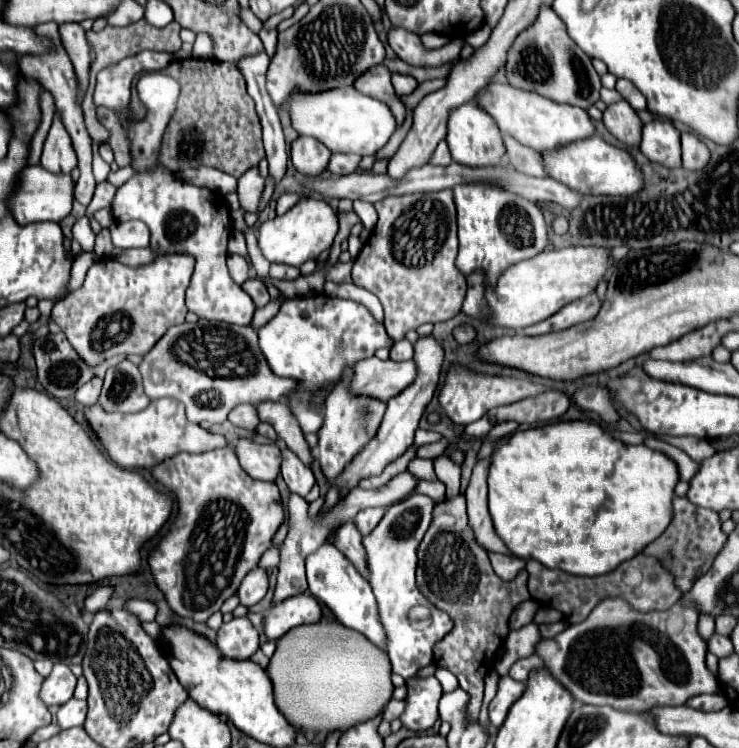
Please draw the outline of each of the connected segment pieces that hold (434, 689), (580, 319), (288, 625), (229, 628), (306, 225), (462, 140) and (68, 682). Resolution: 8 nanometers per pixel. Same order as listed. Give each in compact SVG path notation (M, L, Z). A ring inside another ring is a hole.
M435 676L431 678L411 678L407 680L407 708L401 714L401 722L411 732L425 732L429 730L439 718L439 698L443 696L441 684Z
M591 294L587 298L581 298L577 302L567 304L563 310L559 310L551 318L547 318L547 320L543 320L539 324L523 328L521 334L525 334L525 336L539 336L539 334L567 330L571 326L577 326L577 324L583 324L583 322L595 318L597 312L599 312L599 308L601 308L601 302L599 302L597 294Z
M299 594L299 596L291 596L291 598L275 604L269 610L269 616L265 618L263 632L271 640L277 640L295 626L315 624L319 620L321 620L319 602L311 594Z
M233 618L233 620L219 628L217 646L221 654L227 658L247 660L259 648L259 632L253 628L249 618Z
M301 198L291 210L275 220L267 220L259 228L259 248L269 262L283 262L291 266L301 266L307 260L315 260L323 250L331 248L333 238L339 230L339 218L325 200Z
M467 102L459 106L451 116L447 124L447 144L451 150L451 156L457 164L479 168L479 166L497 166L501 164L501 158L505 154L505 144L503 136L499 132L499 126L495 120L483 112L475 102Z
M57 662L53 666L53 672L43 680L41 700L47 706L53 706L53 704L61 706L61 704L65 704L73 696L75 682L77 682L77 678L73 676L71 668L67 664L63 664L63 662Z

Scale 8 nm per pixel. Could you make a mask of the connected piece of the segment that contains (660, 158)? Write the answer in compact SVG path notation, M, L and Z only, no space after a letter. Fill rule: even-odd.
M655 118L643 126L641 152L665 168L681 166L681 132L671 120Z

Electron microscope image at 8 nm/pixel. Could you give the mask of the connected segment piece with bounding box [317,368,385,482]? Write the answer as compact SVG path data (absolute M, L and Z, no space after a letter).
M351 368L343 374L345 382L337 384L329 392L329 396L325 400L325 422L323 422L321 430L317 432L317 436L319 436L319 464L321 464L323 474L331 482L343 472L343 468L351 462L351 458L375 436L375 430L379 428L379 422L383 420L383 414L385 414L385 402L349 394L349 388L347 388L349 376L351 376Z

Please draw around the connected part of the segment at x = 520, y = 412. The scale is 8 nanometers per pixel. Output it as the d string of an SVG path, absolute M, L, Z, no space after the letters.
M557 390L551 392L543 392L539 396L515 402L515 404L507 404L507 406L499 406L491 412L487 412L479 422L473 422L469 426L465 426L465 434L477 438L483 438L495 424L507 422L507 420L515 420L519 424L541 424L545 420L553 420L559 418L561 414L565 414L569 408L569 398Z

